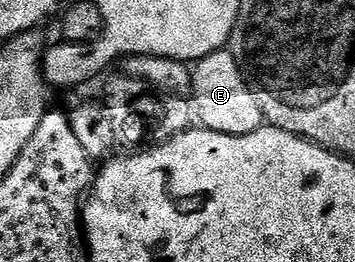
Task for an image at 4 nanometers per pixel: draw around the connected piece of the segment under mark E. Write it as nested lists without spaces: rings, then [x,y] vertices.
[[[231,49],[215,50],[210,56],[206,56],[195,63],[191,67],[191,71],[192,90],[190,98],[196,101],[196,112],[194,111],[194,114],[196,118],[197,116],[200,117],[201,122],[199,123],[205,129],[228,135],[249,135],[250,132],[258,131],[265,125],[264,110],[260,107],[259,100],[256,99],[257,91],[253,89],[244,71],[240,69]]]

